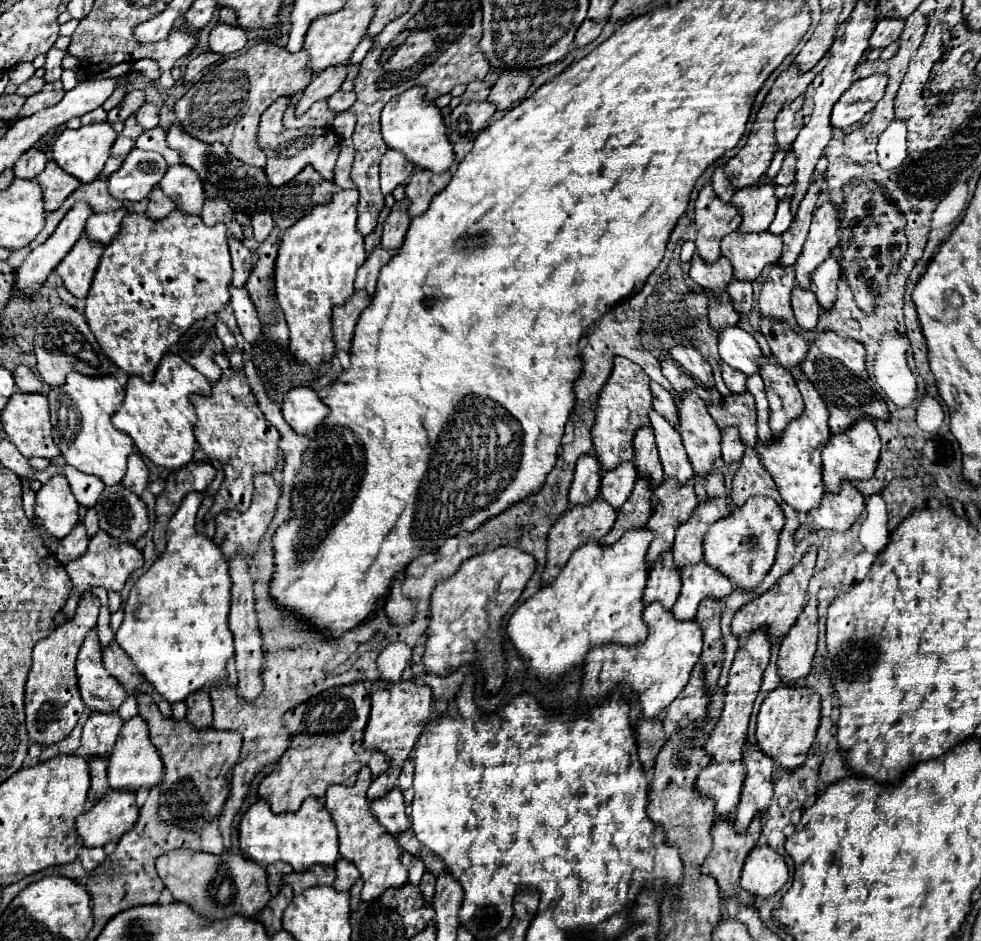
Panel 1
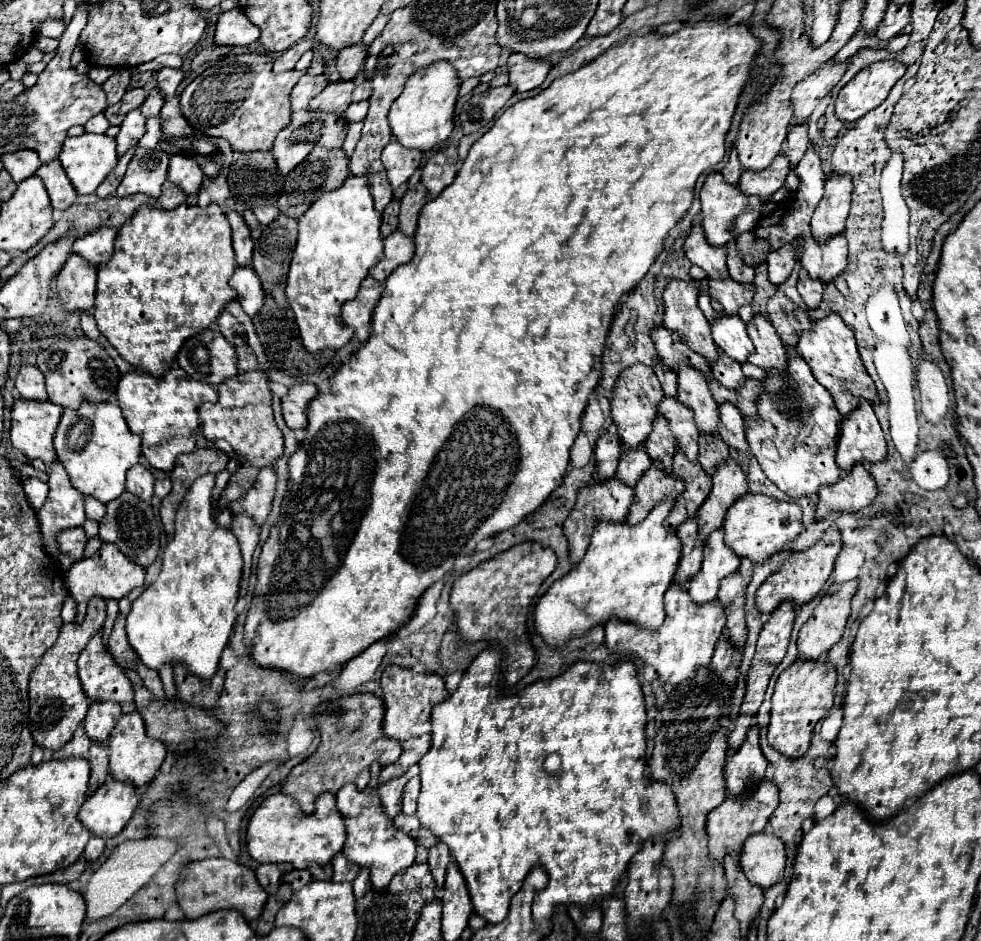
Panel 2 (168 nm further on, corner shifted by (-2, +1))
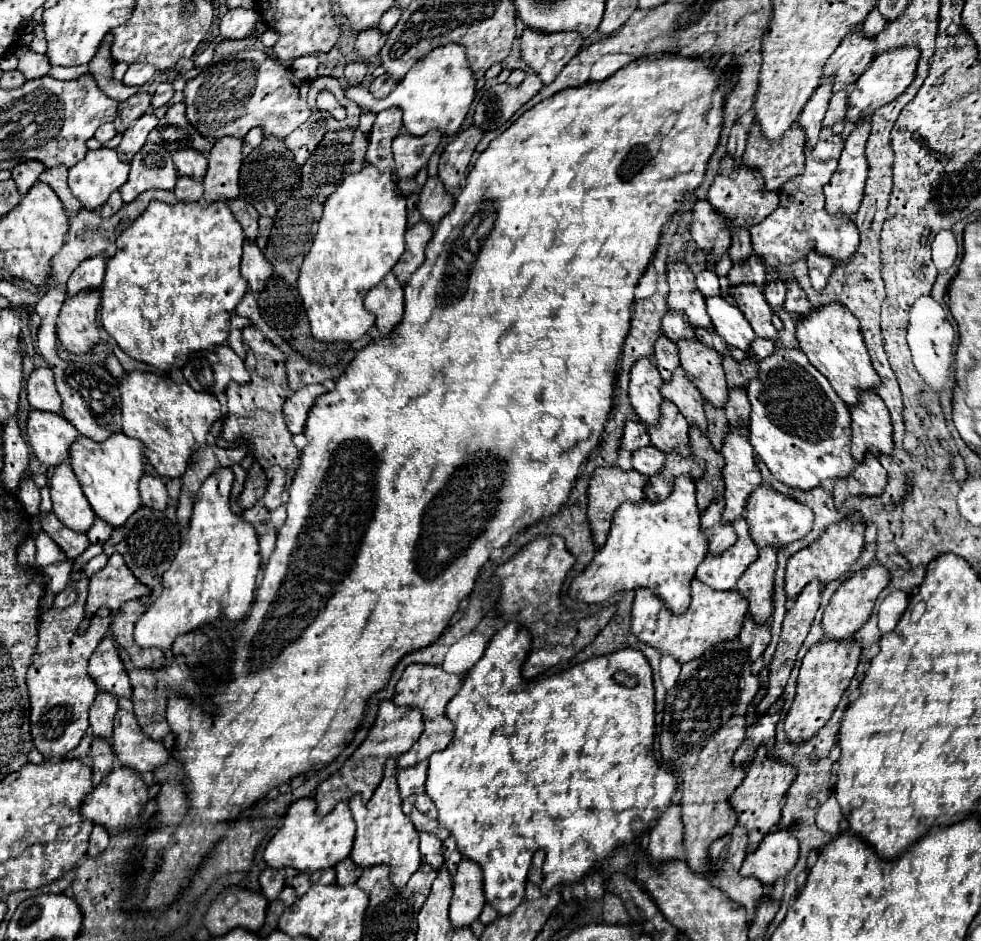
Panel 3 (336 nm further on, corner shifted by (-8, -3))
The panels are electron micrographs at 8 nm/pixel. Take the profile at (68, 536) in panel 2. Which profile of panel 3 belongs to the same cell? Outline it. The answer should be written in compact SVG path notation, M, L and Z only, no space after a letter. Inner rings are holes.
M53 512L39 514L39 522L41 522L41 528L45 532L49 532L49 536L55 540L55 544L59 544L59 548L63 548L63 552L67 554L69 560L75 560L77 556L81 556L85 552L85 548L89 546L87 534L65 528Z

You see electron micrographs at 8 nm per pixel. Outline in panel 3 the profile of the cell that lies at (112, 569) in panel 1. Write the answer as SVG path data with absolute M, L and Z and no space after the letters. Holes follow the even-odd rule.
M113 554L107 566L91 576L89 582L89 596L85 606L85 616L79 624L79 634L83 634L91 622L91 616L101 608L107 606L109 610L117 612L125 602L135 600L139 596L149 596L151 590L133 576L133 572L125 566L123 556Z

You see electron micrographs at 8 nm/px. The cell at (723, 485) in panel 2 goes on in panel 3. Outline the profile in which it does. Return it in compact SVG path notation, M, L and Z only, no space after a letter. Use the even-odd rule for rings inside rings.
M743 428L743 432L731 430L725 436L721 454L725 458L725 508L721 512L721 520L733 522L735 518L741 518L747 496L761 484L761 474L755 464L755 454L749 444L747 428Z

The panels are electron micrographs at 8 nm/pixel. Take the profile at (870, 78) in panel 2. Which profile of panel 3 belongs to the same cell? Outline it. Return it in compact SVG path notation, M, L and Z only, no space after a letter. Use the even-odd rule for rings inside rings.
M907 46L907 48L899 48L899 50L887 50L879 56L875 56L871 66L855 82L855 90L849 94L849 106L847 106L845 120L855 122L855 124L863 122L875 110L879 110L881 106L885 106L889 102L893 102L897 96L901 96L915 78L917 60L919 60L919 50L915 46Z

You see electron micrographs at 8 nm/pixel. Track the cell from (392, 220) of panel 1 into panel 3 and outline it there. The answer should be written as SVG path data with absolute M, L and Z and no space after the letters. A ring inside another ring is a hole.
M429 178L419 194L417 210L421 212L423 222L437 226L439 220L451 210L453 196L443 188L439 178Z

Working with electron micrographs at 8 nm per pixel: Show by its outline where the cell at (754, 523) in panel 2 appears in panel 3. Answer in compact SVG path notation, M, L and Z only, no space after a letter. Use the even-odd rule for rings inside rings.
M761 484L759 488L753 490L753 494L747 500L743 518L747 520L749 526L749 536L755 542L757 548L765 548L765 546L787 546L789 542L795 542L799 538L803 538L811 528L813 528L813 512L811 508L807 508L805 504L795 502L793 498L783 496L781 492L773 492L773 488L767 488L765 484Z

